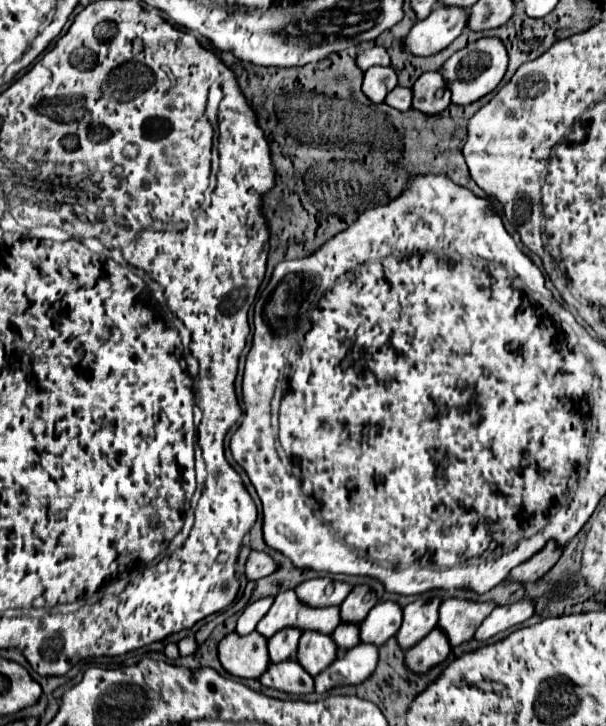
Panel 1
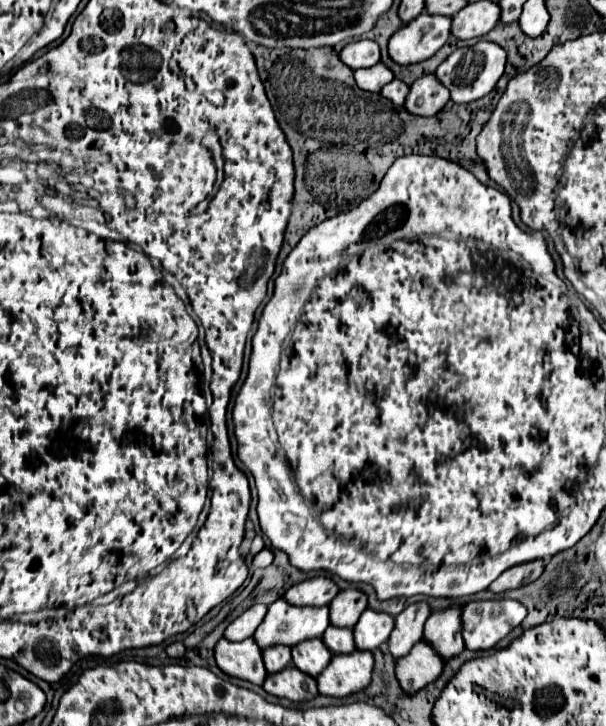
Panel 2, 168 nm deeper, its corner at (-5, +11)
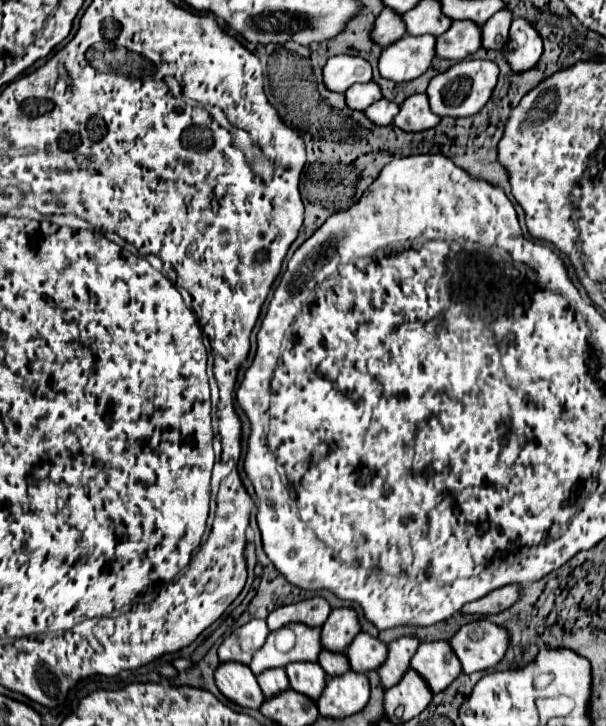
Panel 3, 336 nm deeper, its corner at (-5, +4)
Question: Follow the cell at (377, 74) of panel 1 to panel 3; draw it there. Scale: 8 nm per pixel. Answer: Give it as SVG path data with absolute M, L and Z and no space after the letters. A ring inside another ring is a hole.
M370 80L368 84L354 84L352 88L346 90L346 102L352 110L364 110L380 98L382 98L380 86L374 80Z

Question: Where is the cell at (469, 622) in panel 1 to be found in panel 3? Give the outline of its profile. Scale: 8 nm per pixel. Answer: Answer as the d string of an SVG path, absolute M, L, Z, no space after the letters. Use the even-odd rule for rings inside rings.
M446 640L420 644L410 666L428 682L432 692L444 690L462 672L462 664Z

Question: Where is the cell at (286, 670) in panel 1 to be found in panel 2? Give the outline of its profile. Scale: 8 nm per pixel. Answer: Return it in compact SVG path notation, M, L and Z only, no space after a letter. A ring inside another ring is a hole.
M288 667L288 669L282 669L280 673L268 675L262 687L266 693L280 699L288 699L292 703L310 701L318 695L316 681L310 675L304 675L302 671L298 671L296 667Z

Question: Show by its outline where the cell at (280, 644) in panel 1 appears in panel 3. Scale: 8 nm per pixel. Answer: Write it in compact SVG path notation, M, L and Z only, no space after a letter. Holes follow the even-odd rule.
M268 668L264 670L260 676L258 676L258 684L264 692L266 698L290 688L288 684L288 676L286 676L286 670L284 668Z

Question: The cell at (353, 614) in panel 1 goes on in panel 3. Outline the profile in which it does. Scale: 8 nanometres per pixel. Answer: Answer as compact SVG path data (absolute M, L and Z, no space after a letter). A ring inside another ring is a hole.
M334 608L322 626L322 646L334 652L346 652L348 644L360 632L354 608Z

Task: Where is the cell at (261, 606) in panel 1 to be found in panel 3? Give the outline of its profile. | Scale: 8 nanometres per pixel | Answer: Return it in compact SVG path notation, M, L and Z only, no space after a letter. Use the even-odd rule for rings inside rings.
M250 620L248 624L240 626L238 630L234 630L228 638L224 638L224 642L218 648L220 660L222 662L242 662L248 664L248 660L252 660L254 652L264 644L268 634L268 626L266 620Z

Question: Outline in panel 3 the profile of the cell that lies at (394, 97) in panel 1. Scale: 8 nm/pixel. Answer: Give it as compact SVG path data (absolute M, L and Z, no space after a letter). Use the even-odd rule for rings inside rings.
M382 98L376 104L372 104L372 106L366 108L368 118L374 120L378 126L390 124L398 112L400 112L400 106L396 102L392 102L392 100L386 100L386 98Z

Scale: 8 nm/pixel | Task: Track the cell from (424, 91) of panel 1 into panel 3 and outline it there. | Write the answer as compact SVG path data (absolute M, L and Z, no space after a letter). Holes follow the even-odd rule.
M412 94L408 100L404 100L398 116L394 118L394 124L408 132L430 130L438 126L438 122L440 122L440 116L430 110L426 94Z

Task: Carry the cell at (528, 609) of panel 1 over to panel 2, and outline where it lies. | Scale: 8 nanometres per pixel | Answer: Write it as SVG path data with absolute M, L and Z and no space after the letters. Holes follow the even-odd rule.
M512 599L476 601L462 609L462 637L470 651L488 651L526 617L526 607Z

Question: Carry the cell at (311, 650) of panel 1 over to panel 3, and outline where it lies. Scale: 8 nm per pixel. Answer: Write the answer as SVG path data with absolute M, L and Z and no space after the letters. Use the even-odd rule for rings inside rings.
M292 662L286 666L290 688L300 694L306 694L312 700L320 698L320 692L326 684L326 672L318 662Z

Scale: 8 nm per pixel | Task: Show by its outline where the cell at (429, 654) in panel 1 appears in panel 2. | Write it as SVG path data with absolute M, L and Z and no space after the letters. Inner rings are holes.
M420 641L406 657L396 661L396 679L404 693L418 693L440 677L442 667L442 657L428 643Z

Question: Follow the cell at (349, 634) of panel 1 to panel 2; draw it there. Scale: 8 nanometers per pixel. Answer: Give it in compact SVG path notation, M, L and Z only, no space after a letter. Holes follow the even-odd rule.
M330 625L322 635L322 641L324 645L328 645L330 653L352 653L354 649L354 637L350 629L340 629Z

